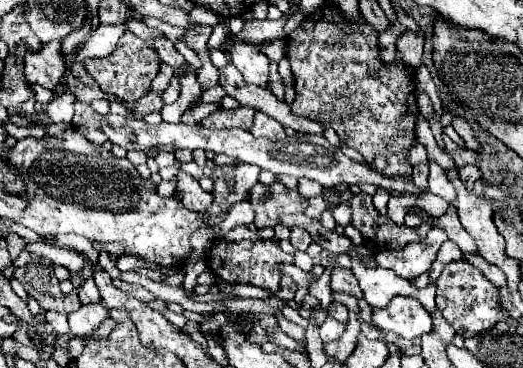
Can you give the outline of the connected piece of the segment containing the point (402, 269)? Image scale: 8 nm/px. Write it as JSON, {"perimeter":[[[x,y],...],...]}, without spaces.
{"perimeter":[[[433,228],[429,230],[425,240],[403,246],[401,250],[381,250],[375,260],[379,266],[393,270],[397,276],[413,280],[431,268],[439,246],[446,240],[448,237],[440,228]]]}

